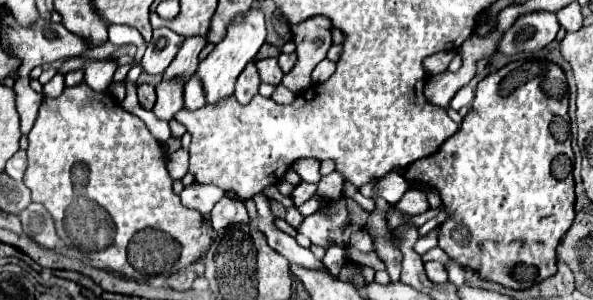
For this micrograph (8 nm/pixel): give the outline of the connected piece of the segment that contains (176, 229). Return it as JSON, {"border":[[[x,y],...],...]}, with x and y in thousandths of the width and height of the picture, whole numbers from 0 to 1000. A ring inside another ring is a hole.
{"border":[[[145,273],[108,293],[98,327],[74,327],[67,347],[64,393],[57,427],[47,447],[47,567],[40,587],[40,613],[54,640],[54,667],[67,673],[94,740],[94,773],[101,800],[115,820],[142,847],[142,860],[172,873],[175,893],[206,907],[223,927],[243,927],[256,913],[290,913],[304,893],[331,873],[354,820],[358,787],[351,760],[344,760],[344,720],[337,707],[324,707],[304,680],[304,660],[290,633],[290,593],[280,567],[280,500],[277,487],[253,447],[246,413],[212,373],[196,333],[189,333],[179,307],[159,307]],[[125,547],[148,553],[148,613],[138,647],[125,633],[118,567]],[[236,767],[256,767],[256,807],[250,833],[250,860],[233,873],[233,900],[216,873],[216,813]]]}

